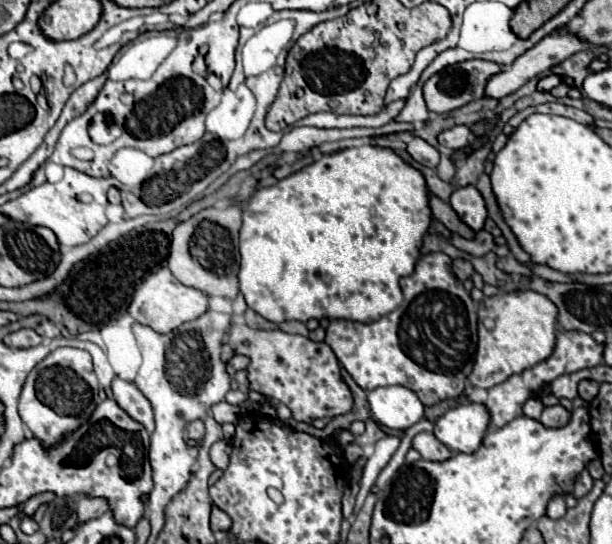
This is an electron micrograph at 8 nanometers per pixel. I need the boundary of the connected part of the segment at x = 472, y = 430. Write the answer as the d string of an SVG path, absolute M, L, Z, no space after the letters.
M461 403L449 409L435 421L435 437L443 441L453 451L473 453L479 449L487 429L491 423L491 415L481 403Z

